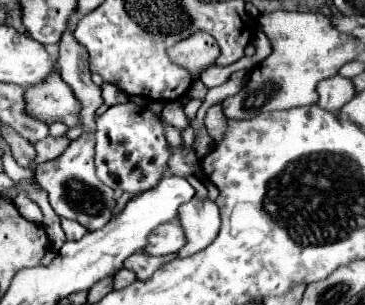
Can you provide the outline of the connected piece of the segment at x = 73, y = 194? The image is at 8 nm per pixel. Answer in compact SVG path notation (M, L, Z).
M85 130L77 140L73 140L67 150L53 158L51 162L39 164L35 170L35 180L41 184L43 190L49 194L49 202L57 216L77 220L87 230L101 230L111 220L111 206L113 206L113 190L105 186L97 174L93 164L95 154L95 136L93 132Z

